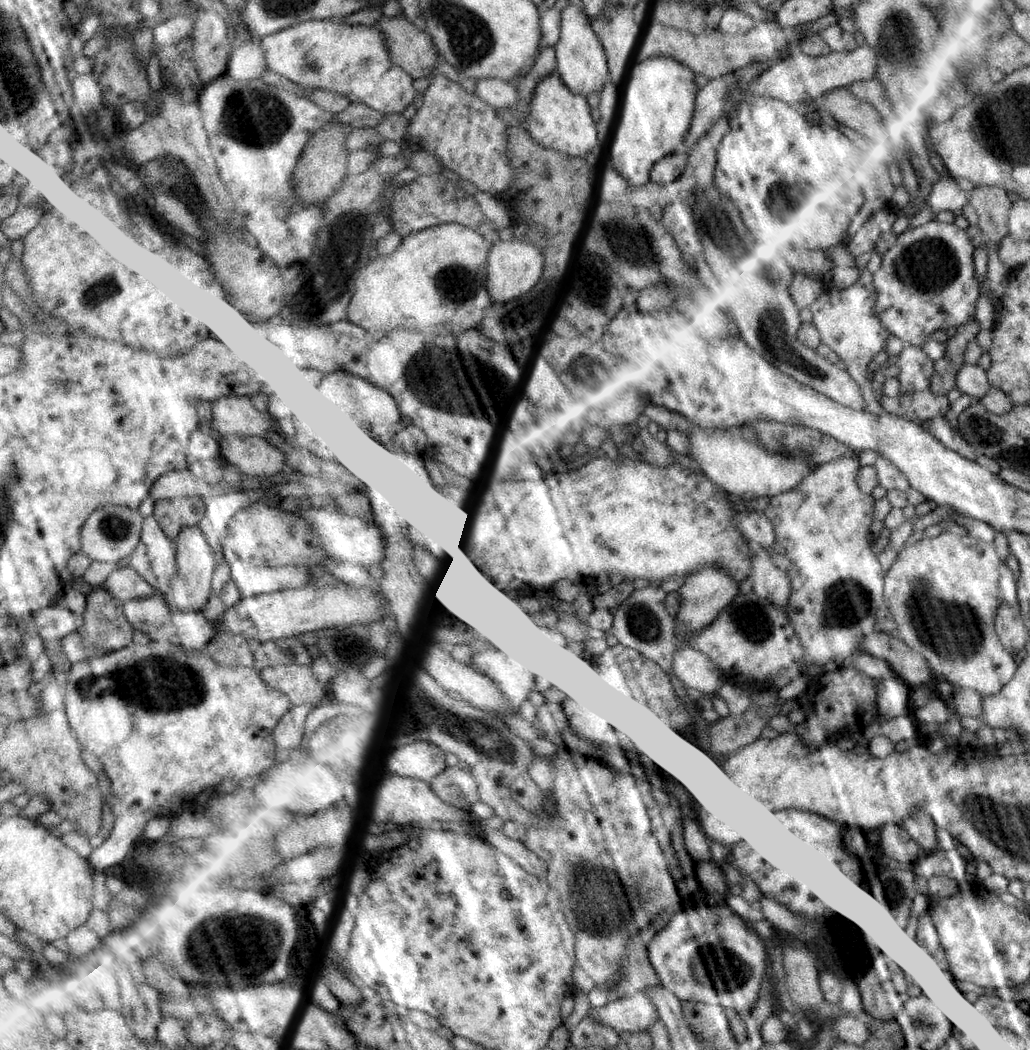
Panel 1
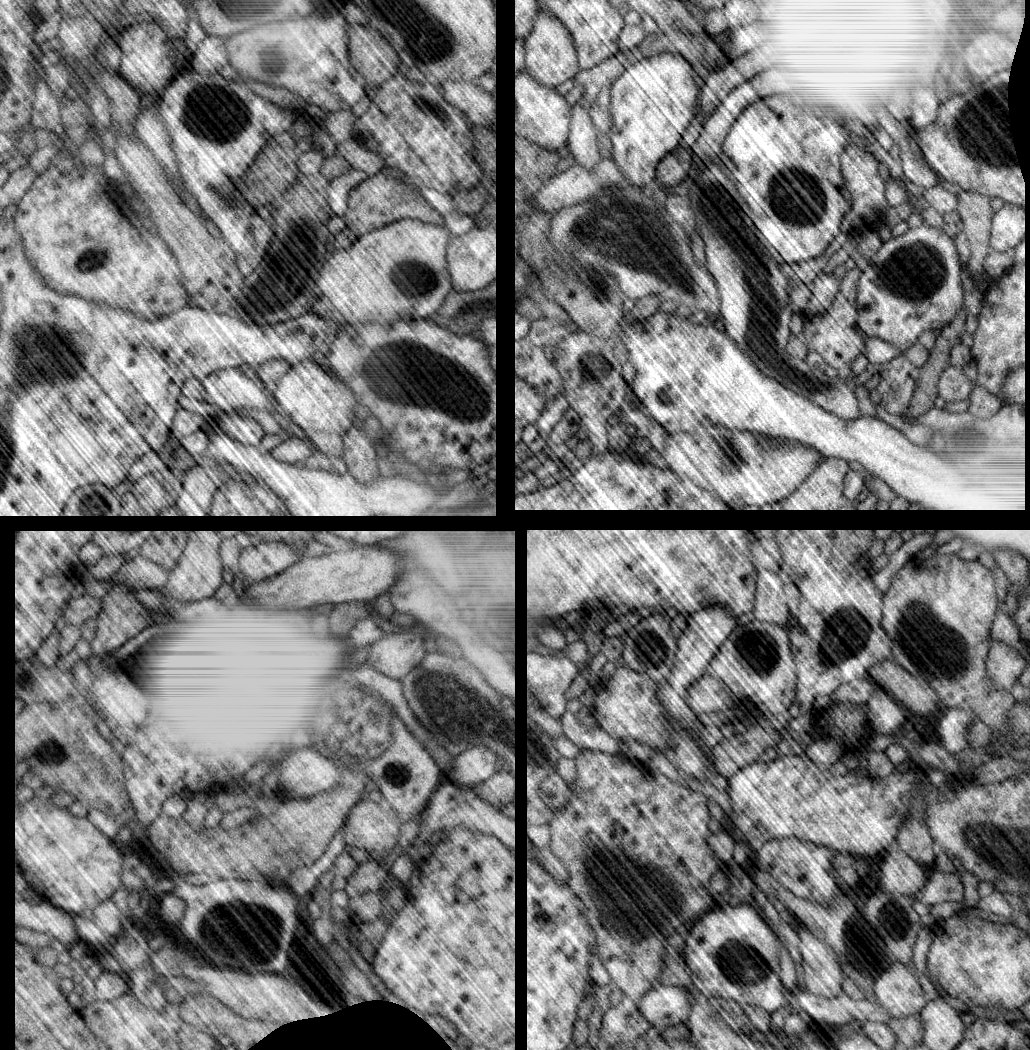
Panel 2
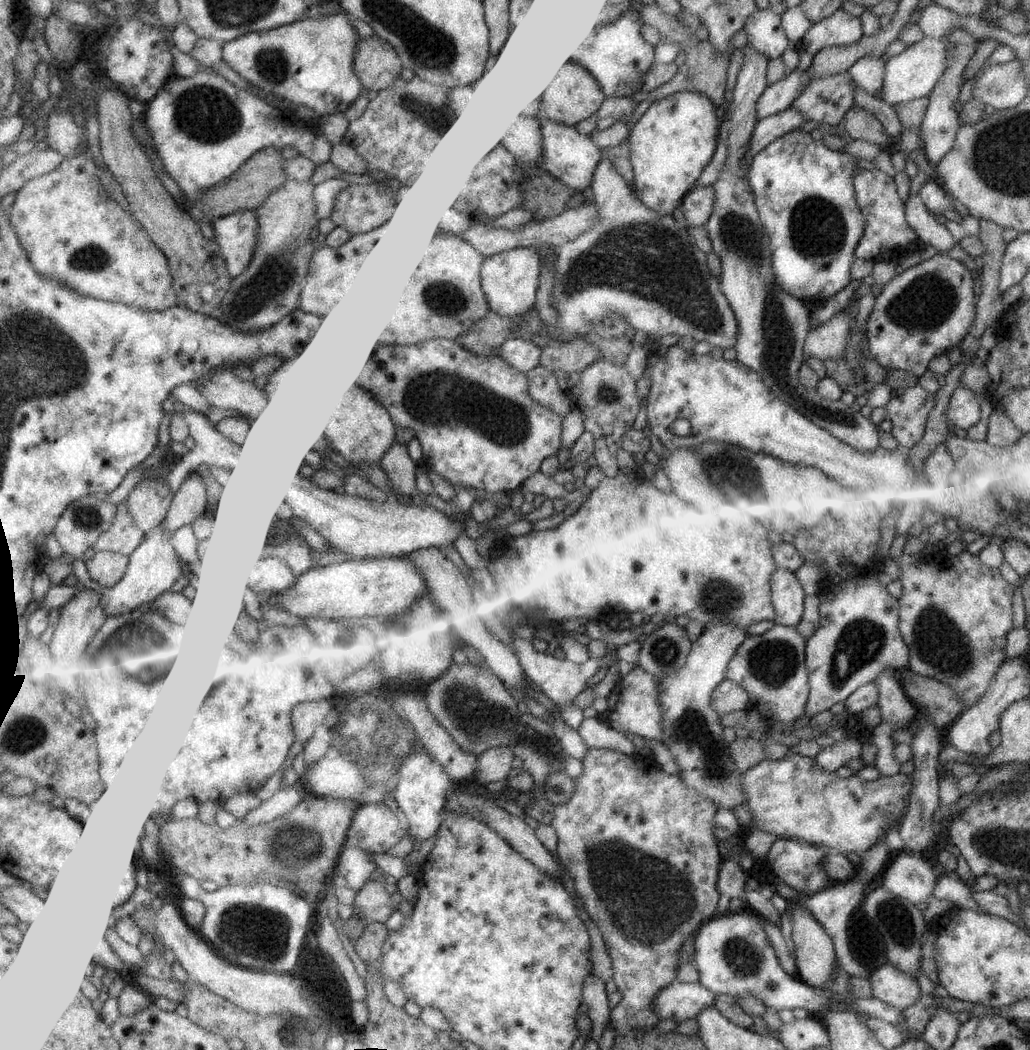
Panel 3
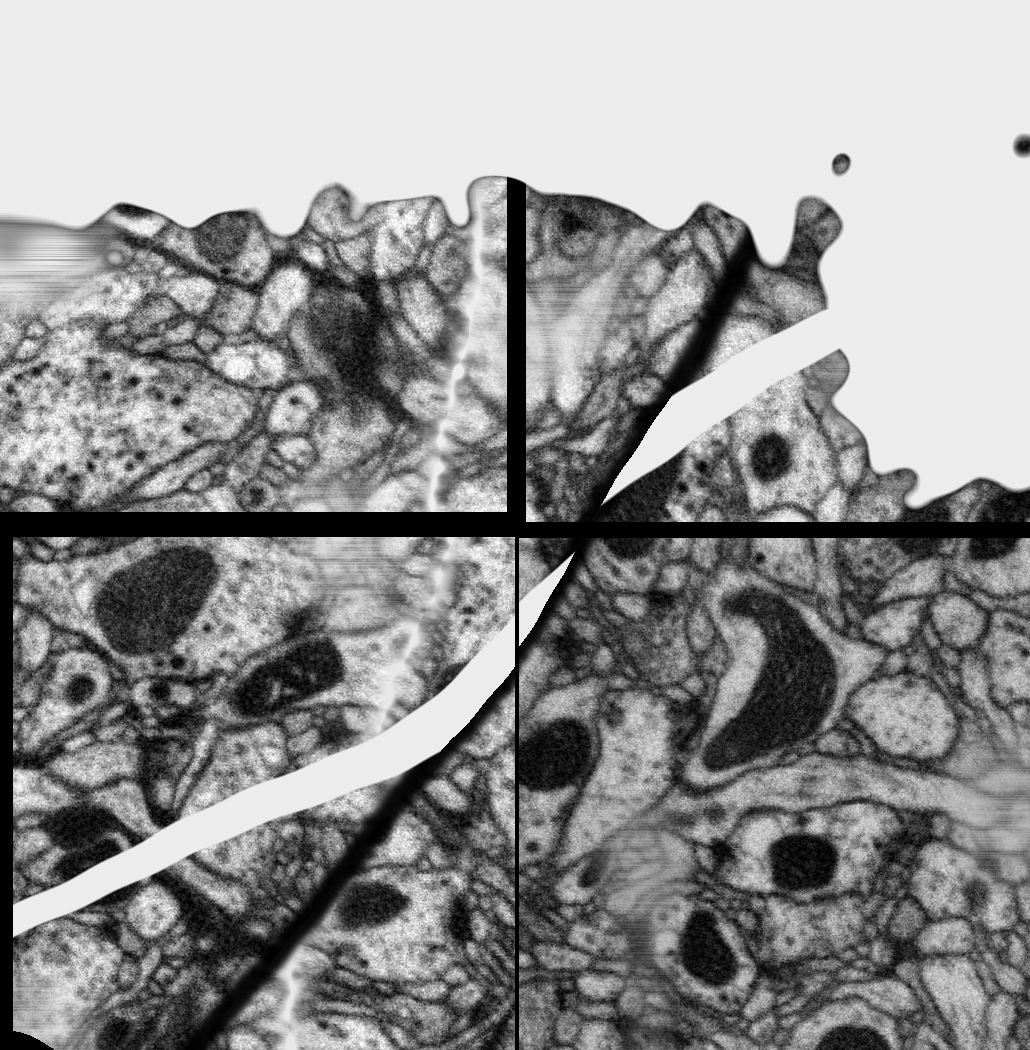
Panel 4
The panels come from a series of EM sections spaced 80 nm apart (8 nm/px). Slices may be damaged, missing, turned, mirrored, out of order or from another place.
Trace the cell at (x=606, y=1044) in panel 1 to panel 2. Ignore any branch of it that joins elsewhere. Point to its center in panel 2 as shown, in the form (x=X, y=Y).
(x=636, y=845)

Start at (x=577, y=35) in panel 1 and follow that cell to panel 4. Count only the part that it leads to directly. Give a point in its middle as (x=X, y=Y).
(x=959, y=623)

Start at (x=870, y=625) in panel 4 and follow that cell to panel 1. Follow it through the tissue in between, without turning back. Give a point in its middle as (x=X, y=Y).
(x=560, y=119)

